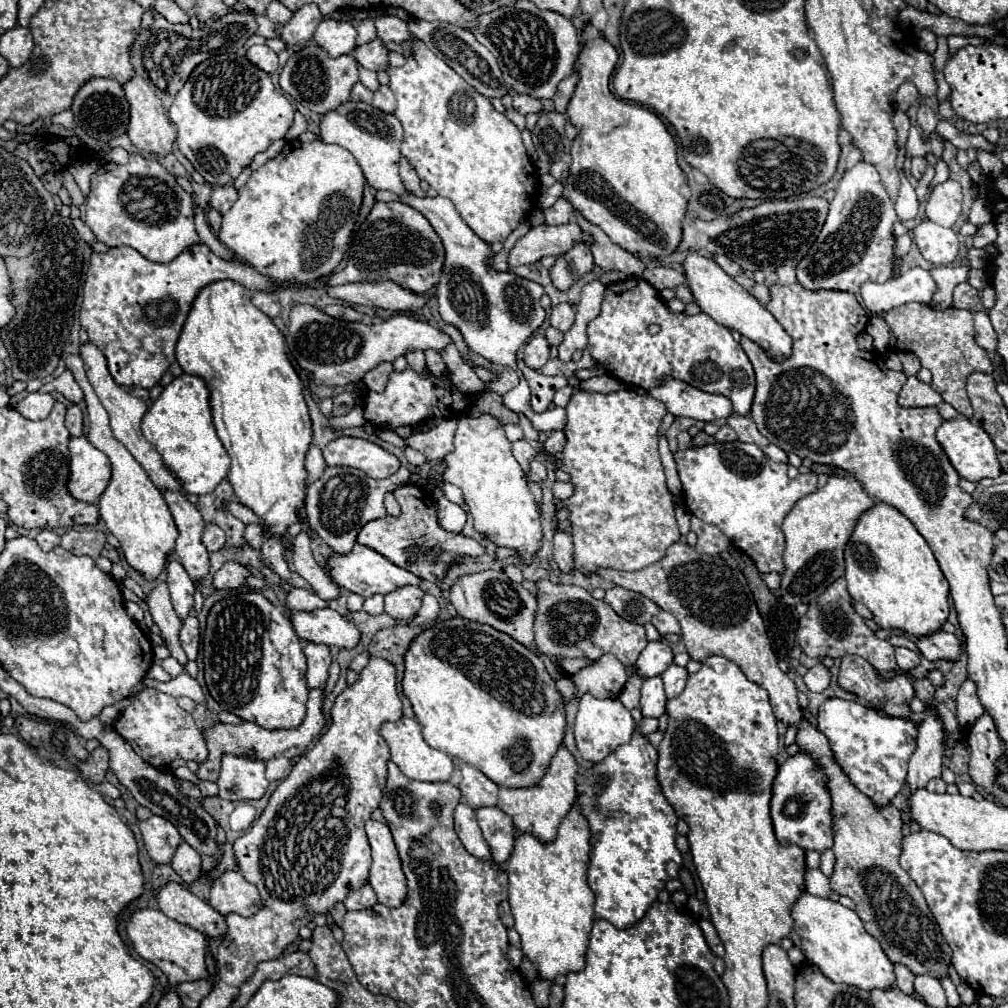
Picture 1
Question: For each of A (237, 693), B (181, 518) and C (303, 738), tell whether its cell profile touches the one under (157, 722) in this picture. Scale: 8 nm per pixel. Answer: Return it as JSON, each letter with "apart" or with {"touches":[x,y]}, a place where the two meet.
{"A":"apart","B":"apart","C":{"touches":[206,747]}}

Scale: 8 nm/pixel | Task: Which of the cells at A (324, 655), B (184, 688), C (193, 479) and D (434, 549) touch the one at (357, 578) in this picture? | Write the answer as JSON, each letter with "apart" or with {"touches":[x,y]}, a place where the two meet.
{"A":"apart","B":"apart","C":"apart","D":{"touches":[390,560]}}

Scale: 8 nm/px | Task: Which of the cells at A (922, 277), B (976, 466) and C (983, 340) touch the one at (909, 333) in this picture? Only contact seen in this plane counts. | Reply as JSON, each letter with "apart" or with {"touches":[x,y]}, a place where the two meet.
{"A":{"touches":[907,303]},"B":{"touches":[965,416]},"C":{"touches":[974,336]}}

